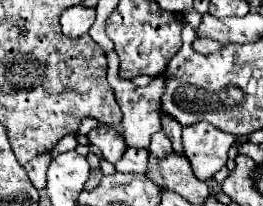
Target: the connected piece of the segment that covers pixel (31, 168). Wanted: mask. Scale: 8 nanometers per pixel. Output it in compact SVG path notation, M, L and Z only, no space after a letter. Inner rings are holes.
M42 152L40 156L34 156L32 162L24 164L24 168L26 168L26 172L28 172L28 178L32 180L32 184L34 184L38 190L46 188L46 168L48 168L50 162L52 162L50 152Z

